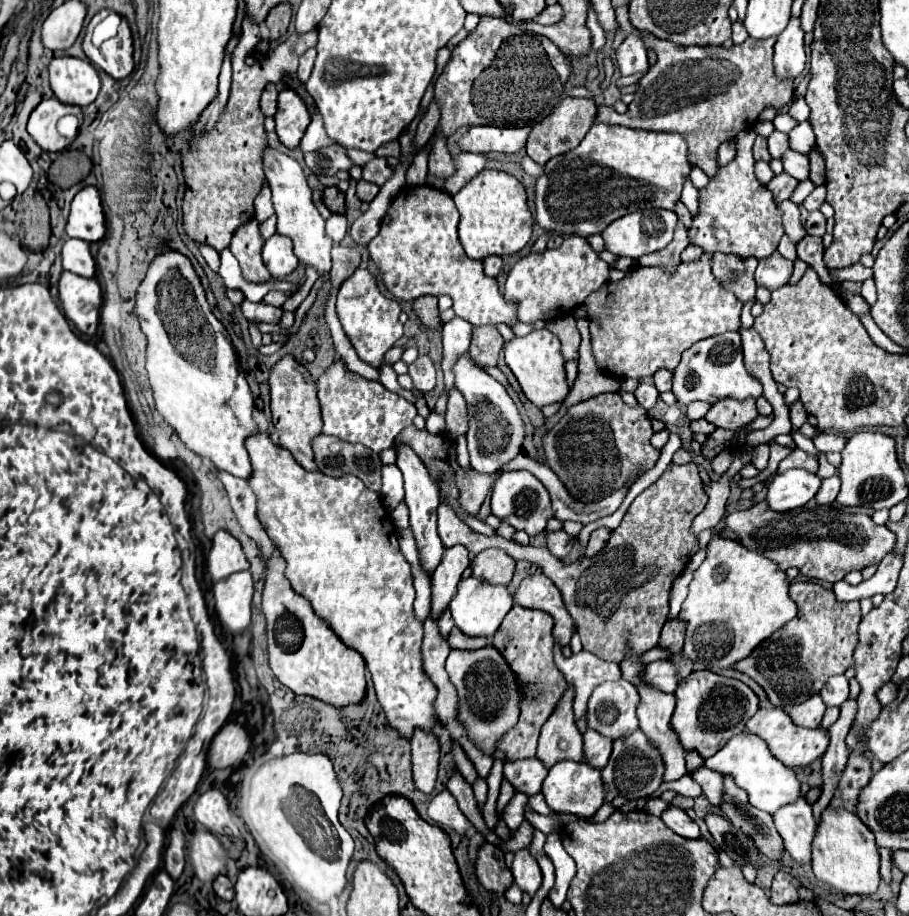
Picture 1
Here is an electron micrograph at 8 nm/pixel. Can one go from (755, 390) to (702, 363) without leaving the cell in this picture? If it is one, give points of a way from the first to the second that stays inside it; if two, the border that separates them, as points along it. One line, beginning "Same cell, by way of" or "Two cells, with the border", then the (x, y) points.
Same cell, by way of (722, 383)

